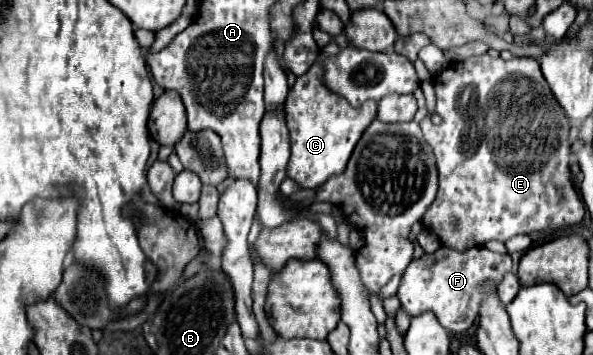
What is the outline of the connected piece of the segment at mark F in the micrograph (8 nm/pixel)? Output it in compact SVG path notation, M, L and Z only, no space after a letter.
M439 247L435 253L425 253L423 257L409 263L397 295L401 299L401 307L411 317L423 311L433 311L439 323L449 333L463 333L473 325L475 317L479 315L479 303L483 299L481 283L493 281L495 285L499 285L503 275L509 271L511 257L507 253L493 253L485 247L467 249L467 253L455 253L455 249Z

